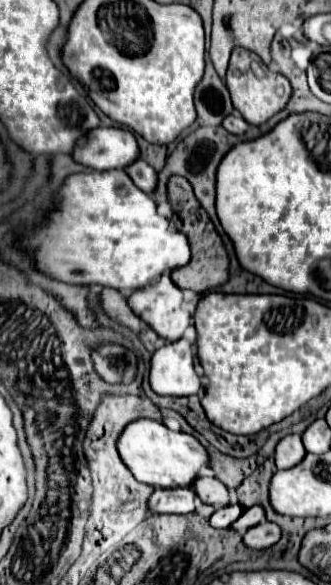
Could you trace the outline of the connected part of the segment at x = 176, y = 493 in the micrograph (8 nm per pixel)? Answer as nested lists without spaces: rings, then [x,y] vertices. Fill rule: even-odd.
[[[155,488],[147,508],[153,514],[187,514],[197,508],[197,496],[191,488]]]

